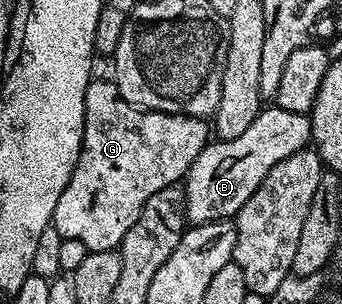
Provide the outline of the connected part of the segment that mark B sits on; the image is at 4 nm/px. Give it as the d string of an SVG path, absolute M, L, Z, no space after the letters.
M276 107L262 108L255 123L251 123L251 127L247 127L239 139L214 140L205 146L195 163L191 163L183 178L183 216L186 222L195 226L236 218L243 203L247 203L247 199L255 195L259 183L267 179L267 171L271 171L275 163L287 159L287 155L295 155L295 151L306 148L310 141L309 118L306 114Z

